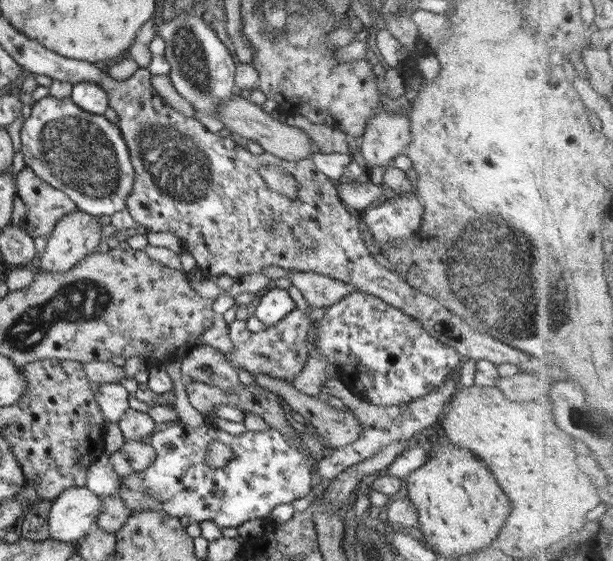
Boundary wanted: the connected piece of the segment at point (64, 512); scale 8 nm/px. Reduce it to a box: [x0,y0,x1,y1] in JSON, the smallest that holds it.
[48,487,101,543]

